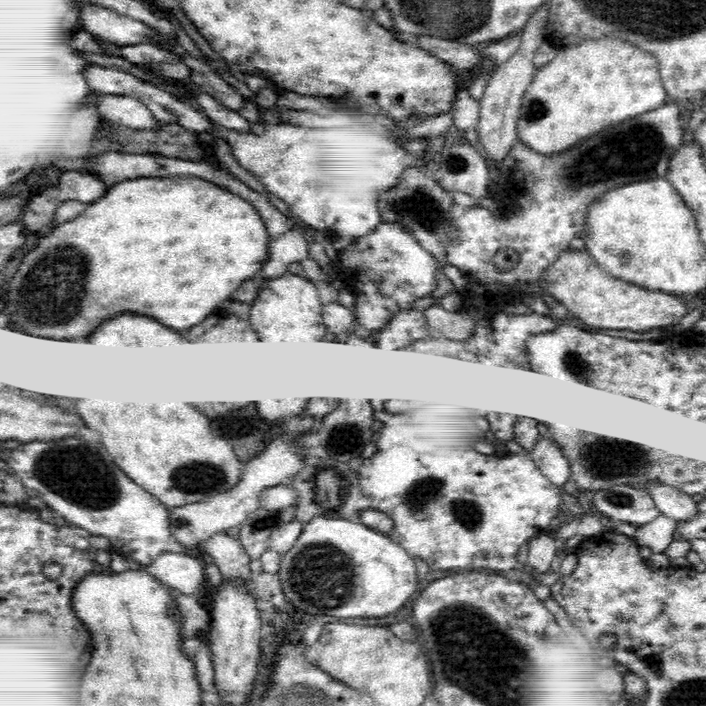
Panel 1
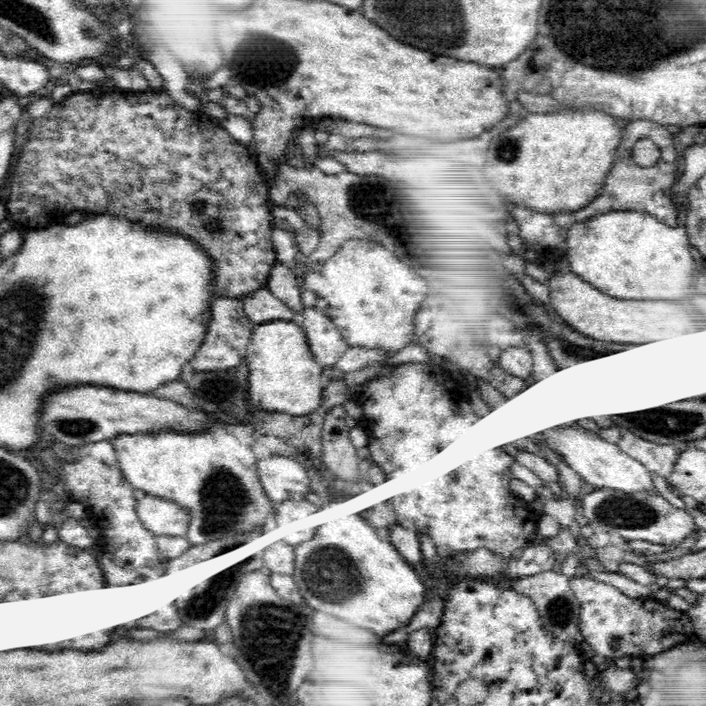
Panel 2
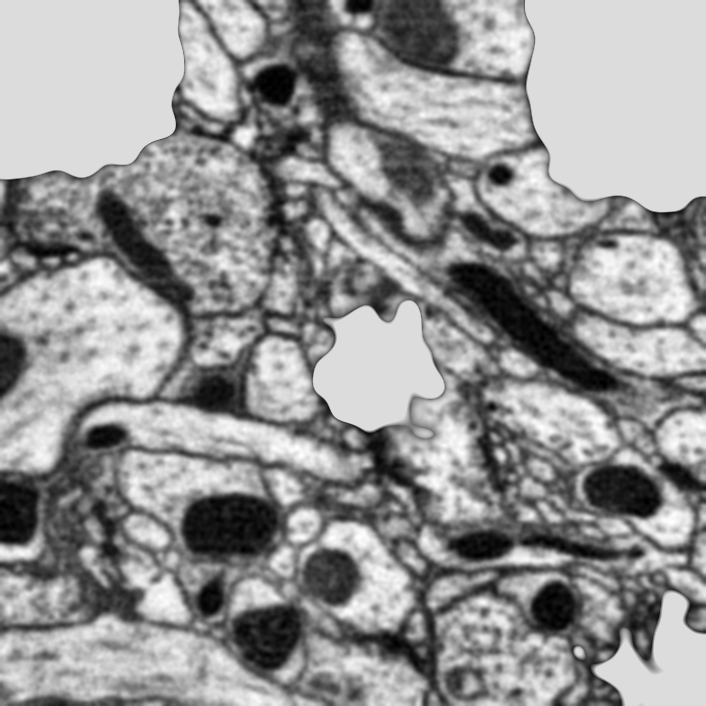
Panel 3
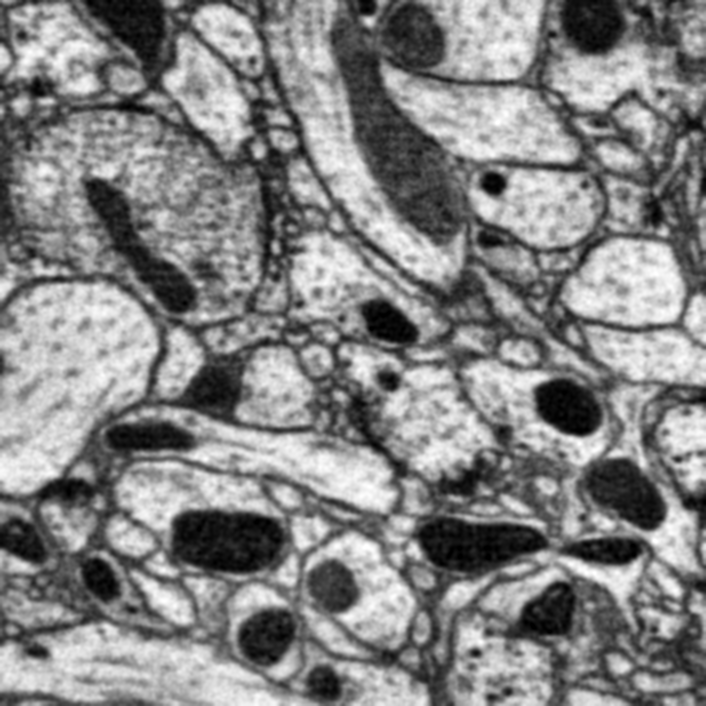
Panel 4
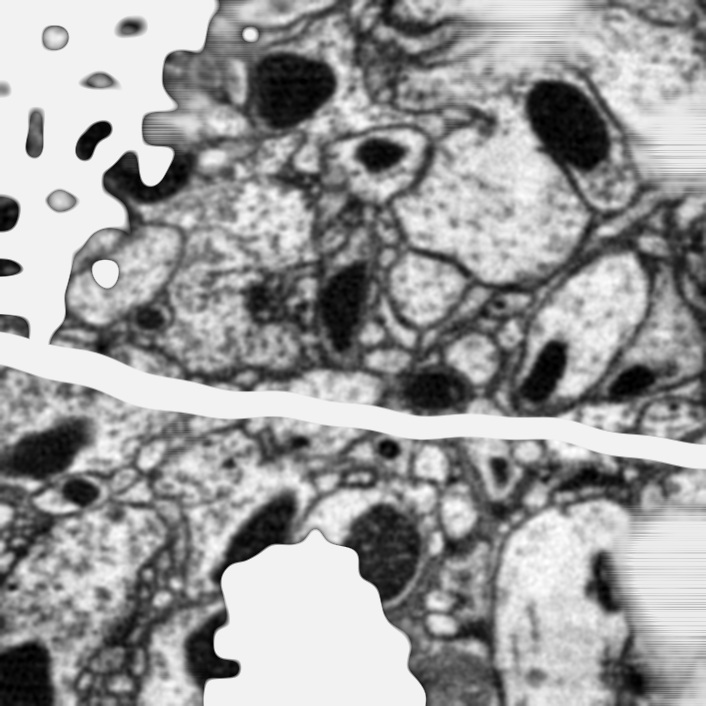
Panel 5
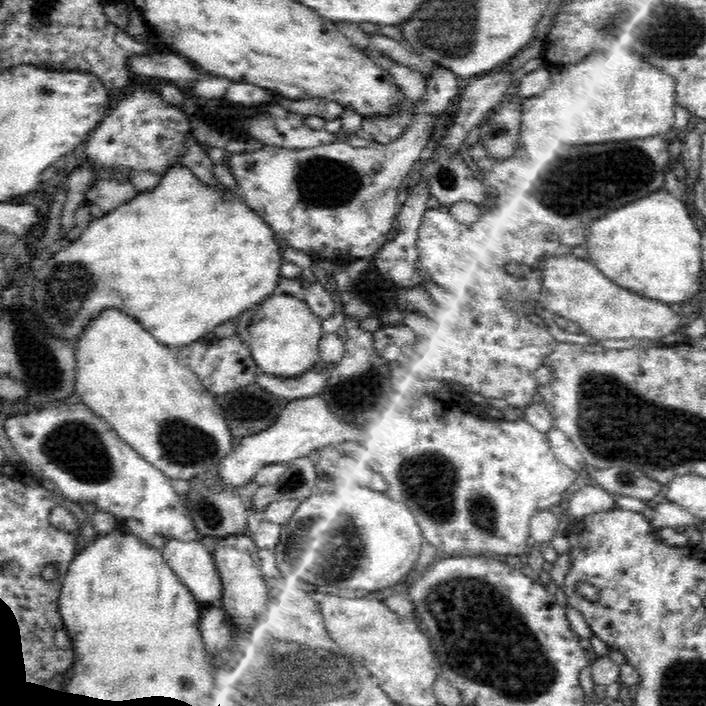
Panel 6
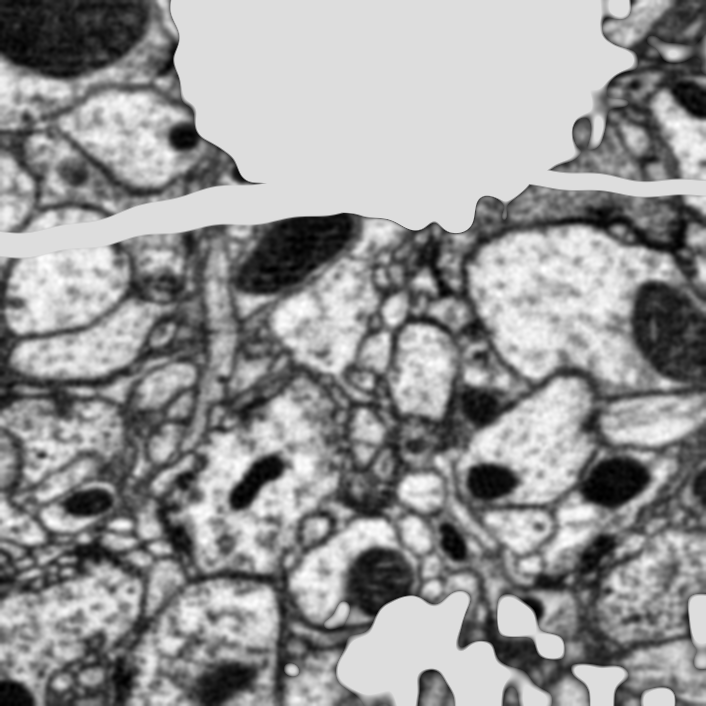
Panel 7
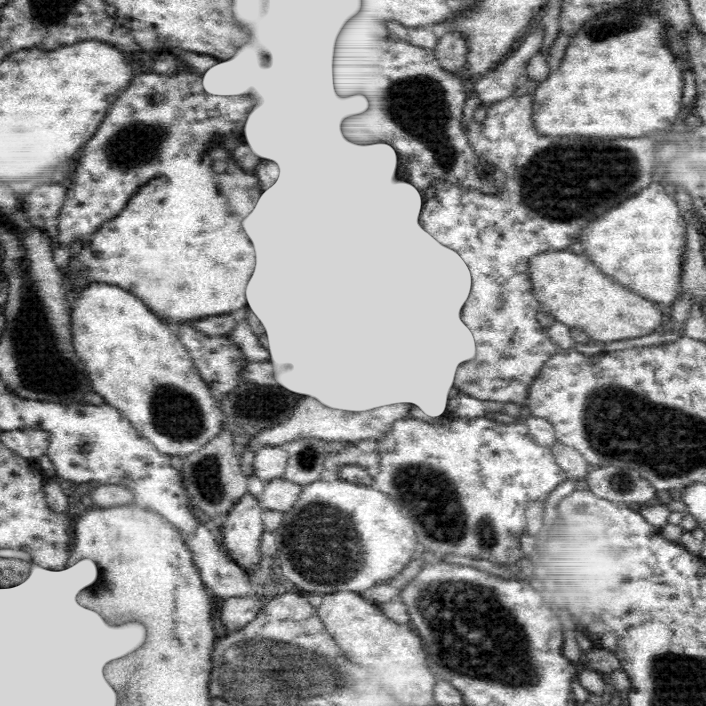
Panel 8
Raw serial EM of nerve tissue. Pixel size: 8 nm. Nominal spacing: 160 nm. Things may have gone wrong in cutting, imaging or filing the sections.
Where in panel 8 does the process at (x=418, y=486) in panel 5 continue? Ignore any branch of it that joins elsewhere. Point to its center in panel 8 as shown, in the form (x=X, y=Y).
(x=281, y=495)

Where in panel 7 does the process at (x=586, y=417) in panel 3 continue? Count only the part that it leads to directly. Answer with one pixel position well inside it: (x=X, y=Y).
(x=80, y=470)

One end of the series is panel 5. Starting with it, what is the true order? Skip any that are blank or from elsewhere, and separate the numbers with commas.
5, 8, 6, 1, 7, 2, 3, 4

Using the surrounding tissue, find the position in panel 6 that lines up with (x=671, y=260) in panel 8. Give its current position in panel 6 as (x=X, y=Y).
(x=674, y=255)

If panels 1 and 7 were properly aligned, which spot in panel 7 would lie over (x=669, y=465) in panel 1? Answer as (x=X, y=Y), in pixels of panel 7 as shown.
(x=35, y=466)

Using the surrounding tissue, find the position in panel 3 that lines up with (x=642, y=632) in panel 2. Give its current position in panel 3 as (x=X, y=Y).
(x=639, y=625)

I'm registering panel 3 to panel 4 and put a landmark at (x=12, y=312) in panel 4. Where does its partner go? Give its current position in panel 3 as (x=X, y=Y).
(x=12, y=312)

